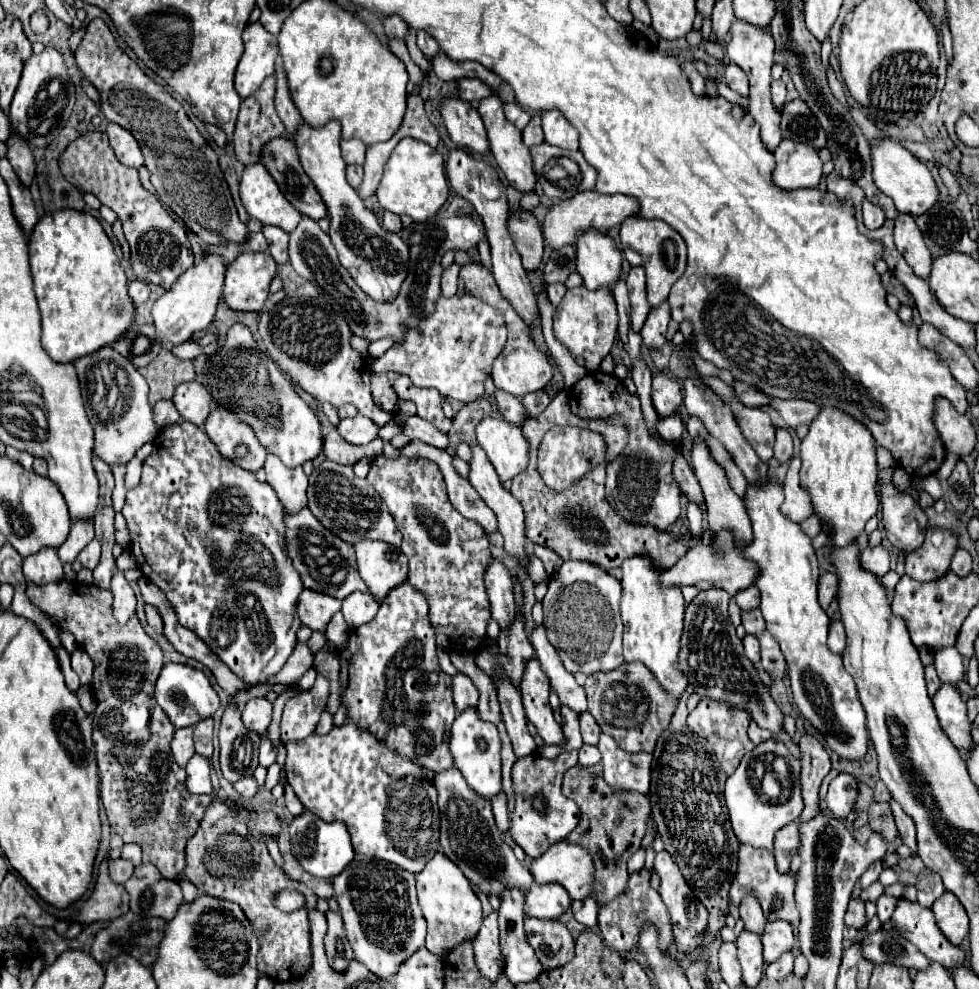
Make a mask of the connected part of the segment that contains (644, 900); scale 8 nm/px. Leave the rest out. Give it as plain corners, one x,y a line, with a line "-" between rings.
641,868
639,872
633,872
629,876
625,892
621,896
617,896
617,900
611,900
609,904
599,904
599,930
601,930
603,944
609,946
613,952
617,952
623,960
627,960
627,954
637,948
639,932
645,924
653,924
659,930
661,948
669,950
671,940
673,940
669,912
667,912
661,896
657,896
657,890
651,888
649,878
651,878
651,870
647,870
647,868

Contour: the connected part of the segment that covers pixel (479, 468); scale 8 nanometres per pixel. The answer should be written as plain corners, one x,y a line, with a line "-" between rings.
475,446
471,448
473,450
473,460
471,460
471,470
469,470
469,480
471,480
471,486
481,494
481,498
485,500
485,504
495,512
497,516
497,522
499,522
499,532
503,534
505,538
505,552
517,560
517,564
527,570
527,564
529,564
529,554
525,550
525,516
523,516
523,508
517,500
513,500
513,496
501,486
499,482
499,476
497,472
493,470
493,466
489,464
489,458
485,456
485,452

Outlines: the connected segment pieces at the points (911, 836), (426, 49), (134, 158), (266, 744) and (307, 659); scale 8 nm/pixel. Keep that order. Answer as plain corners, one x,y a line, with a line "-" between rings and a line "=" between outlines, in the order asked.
891,802
891,808
893,808
893,814
895,814
895,822
897,822
897,830
899,830
899,836
903,840
905,846
909,846
911,850
911,856
915,858
917,856
917,846
915,846
915,822
911,820
911,816
907,816
899,804
=
417,32
417,46
429,58
433,58
437,54
437,50
439,50
439,44
427,32
=
111,122
107,126
107,136
109,136
111,148
115,150
115,156
121,164
131,166
131,168
141,168
143,166
141,148
139,148
139,144
137,144
137,140
133,138
131,132
127,132
119,124
=
269,730
265,734
261,734
261,748
259,748
259,764
261,766
271,766
275,762
275,748
271,744
271,738
269,738
=
297,644
293,654
289,656
285,668
281,672
277,672
277,676
269,676
269,680
265,680
263,684
269,684
269,686
275,686
275,684
293,686
311,668
311,662
313,662
313,656
311,656
307,644

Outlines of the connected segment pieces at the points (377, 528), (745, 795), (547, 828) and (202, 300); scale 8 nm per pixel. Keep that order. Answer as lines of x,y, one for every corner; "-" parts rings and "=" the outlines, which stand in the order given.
329,460
317,464
309,476
309,510
329,532
351,546
365,538
401,546
401,532
397,530
389,508
383,504
381,496
369,488
367,480
353,474
353,466
343,466
=
755,746
739,764
735,774
731,774
725,783
725,802
729,814
729,820
733,824
733,832
739,838
739,842
749,844
753,848
767,848
773,850
773,838
779,828
799,818
803,812
803,800
801,800
801,786
799,786
799,762
793,760
789,764
789,774
775,774
779,790
765,792
763,790
763,778
765,768
763,762
759,762
759,746
=
563,752
555,758
543,758
531,754
521,758
513,766
513,790
515,790
515,812
511,814
511,836
525,850
529,858
541,856
545,848
567,838
567,834
579,824
581,812
577,804
561,794
563,774
577,764
577,752
=
207,254
199,262
189,268
189,272
183,272
175,282
173,288
169,288
161,298
157,298
153,306
153,320
155,330
163,346
175,346
187,342
195,332
205,330
209,322
215,316
217,304
223,294
223,274
225,274
225,262
217,254

